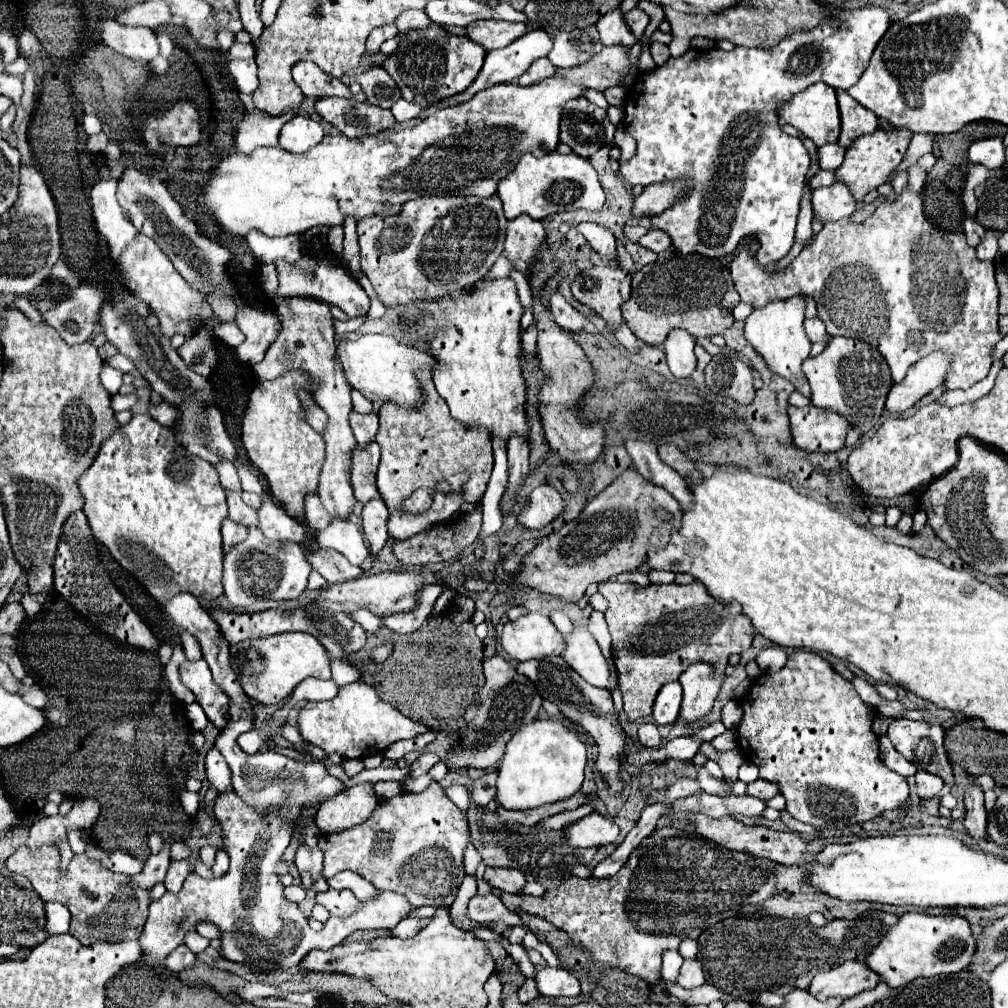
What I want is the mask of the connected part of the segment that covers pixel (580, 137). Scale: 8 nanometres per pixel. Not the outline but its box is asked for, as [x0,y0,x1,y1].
[560,96,614,158]

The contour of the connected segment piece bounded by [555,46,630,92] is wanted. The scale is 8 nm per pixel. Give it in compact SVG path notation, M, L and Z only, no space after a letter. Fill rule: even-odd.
M612 46L612 48L604 48L600 54L596 54L592 60L580 66L556 69L555 74L567 77L574 84L582 84L586 88L604 92L610 86L618 86L628 72L630 72L628 48Z

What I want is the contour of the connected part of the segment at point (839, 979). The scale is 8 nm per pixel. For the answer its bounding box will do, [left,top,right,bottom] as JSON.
[808,960,880,1000]

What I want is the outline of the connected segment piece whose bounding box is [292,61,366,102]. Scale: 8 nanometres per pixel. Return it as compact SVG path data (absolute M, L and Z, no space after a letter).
M301 61L292 68L292 77L300 87L304 96L312 98L324 98L324 96L342 96L342 98L354 98L359 102L366 101L363 91L352 94L346 84L342 84L338 78L333 78L311 61Z

